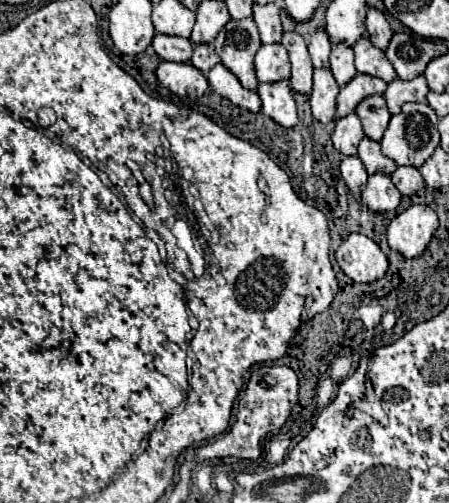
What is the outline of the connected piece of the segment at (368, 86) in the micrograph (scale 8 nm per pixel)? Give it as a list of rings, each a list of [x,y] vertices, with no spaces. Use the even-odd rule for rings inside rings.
[[[356,74],[344,88],[340,88],[340,94],[336,98],[338,104],[338,116],[346,116],[350,112],[354,112],[354,108],[358,106],[358,102],[362,102],[362,98],[372,96],[372,94],[382,94],[386,90],[386,82],[378,76],[370,76],[370,74]]]

